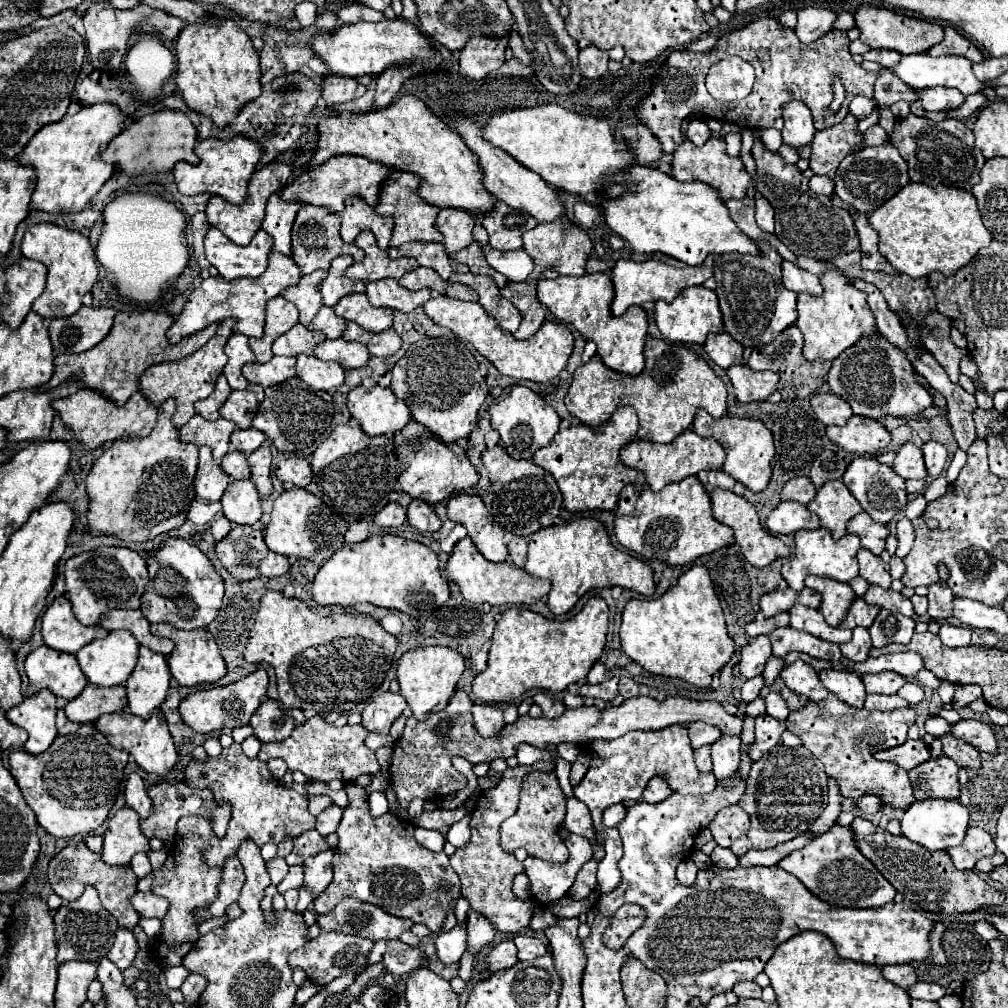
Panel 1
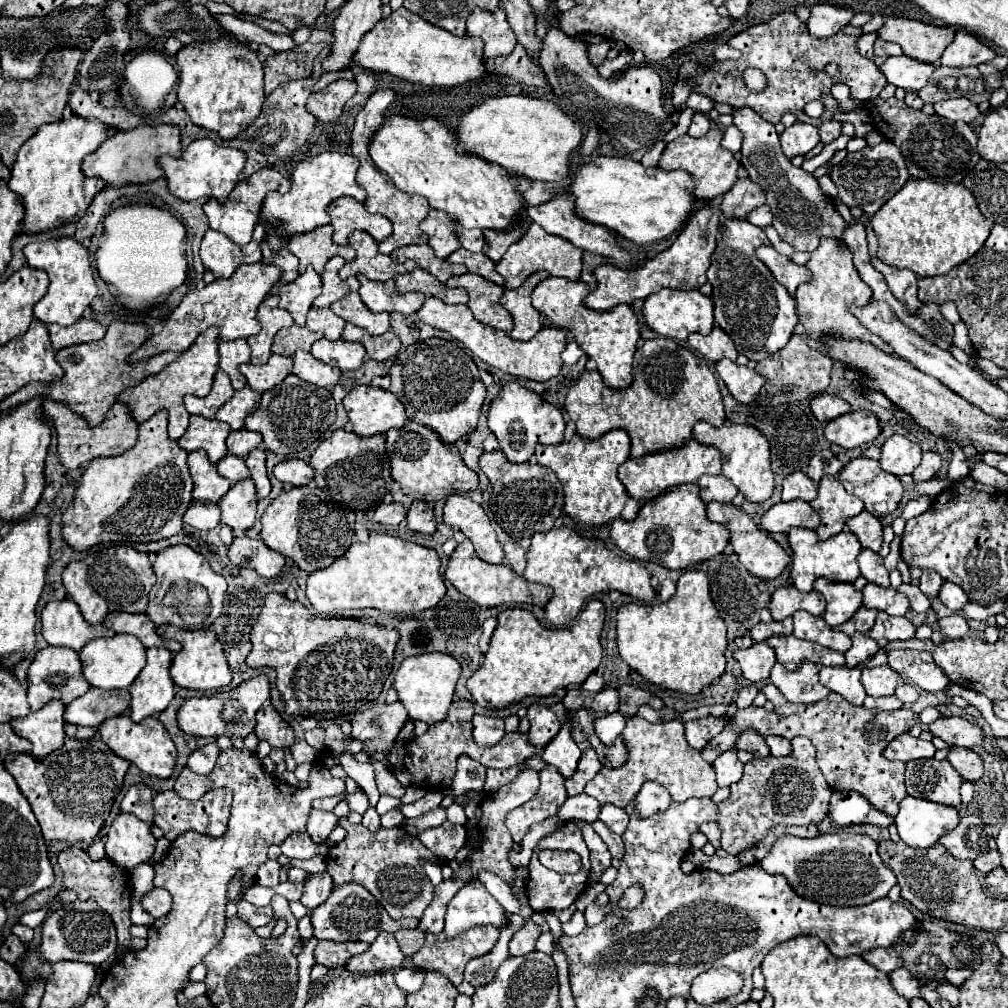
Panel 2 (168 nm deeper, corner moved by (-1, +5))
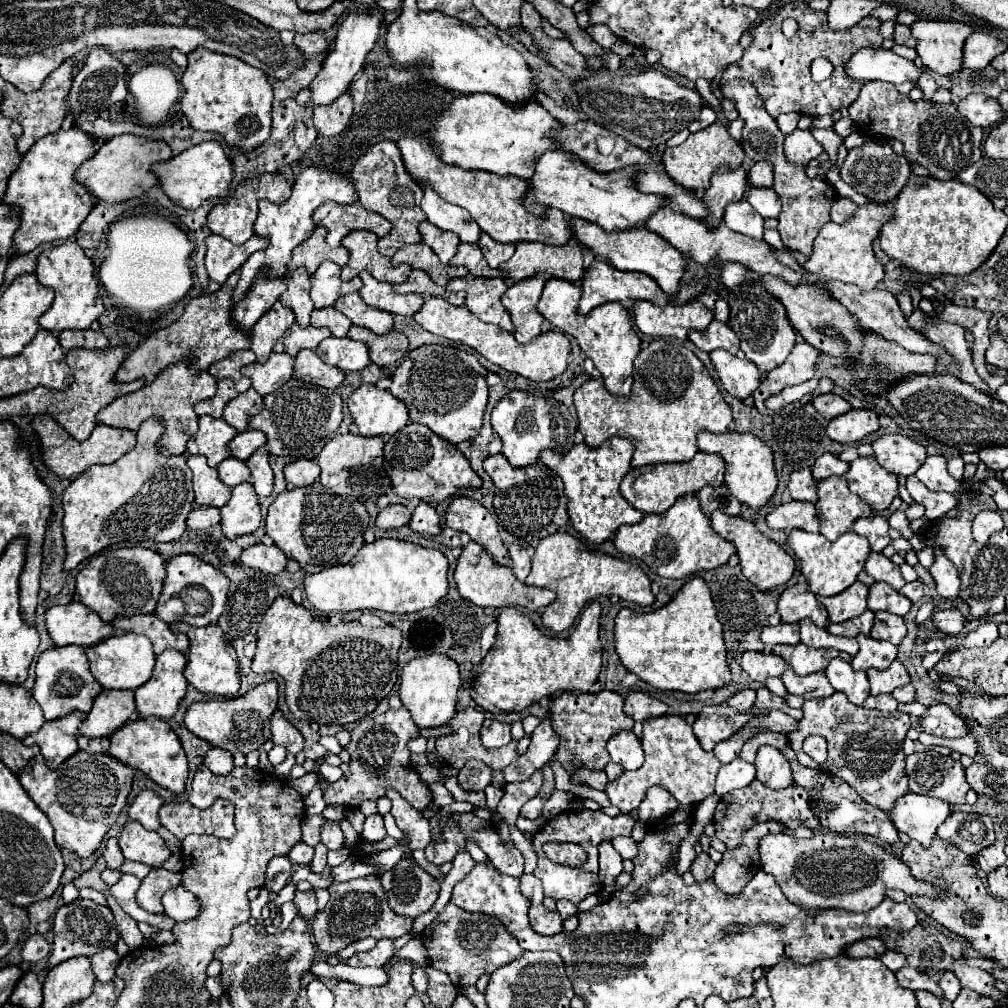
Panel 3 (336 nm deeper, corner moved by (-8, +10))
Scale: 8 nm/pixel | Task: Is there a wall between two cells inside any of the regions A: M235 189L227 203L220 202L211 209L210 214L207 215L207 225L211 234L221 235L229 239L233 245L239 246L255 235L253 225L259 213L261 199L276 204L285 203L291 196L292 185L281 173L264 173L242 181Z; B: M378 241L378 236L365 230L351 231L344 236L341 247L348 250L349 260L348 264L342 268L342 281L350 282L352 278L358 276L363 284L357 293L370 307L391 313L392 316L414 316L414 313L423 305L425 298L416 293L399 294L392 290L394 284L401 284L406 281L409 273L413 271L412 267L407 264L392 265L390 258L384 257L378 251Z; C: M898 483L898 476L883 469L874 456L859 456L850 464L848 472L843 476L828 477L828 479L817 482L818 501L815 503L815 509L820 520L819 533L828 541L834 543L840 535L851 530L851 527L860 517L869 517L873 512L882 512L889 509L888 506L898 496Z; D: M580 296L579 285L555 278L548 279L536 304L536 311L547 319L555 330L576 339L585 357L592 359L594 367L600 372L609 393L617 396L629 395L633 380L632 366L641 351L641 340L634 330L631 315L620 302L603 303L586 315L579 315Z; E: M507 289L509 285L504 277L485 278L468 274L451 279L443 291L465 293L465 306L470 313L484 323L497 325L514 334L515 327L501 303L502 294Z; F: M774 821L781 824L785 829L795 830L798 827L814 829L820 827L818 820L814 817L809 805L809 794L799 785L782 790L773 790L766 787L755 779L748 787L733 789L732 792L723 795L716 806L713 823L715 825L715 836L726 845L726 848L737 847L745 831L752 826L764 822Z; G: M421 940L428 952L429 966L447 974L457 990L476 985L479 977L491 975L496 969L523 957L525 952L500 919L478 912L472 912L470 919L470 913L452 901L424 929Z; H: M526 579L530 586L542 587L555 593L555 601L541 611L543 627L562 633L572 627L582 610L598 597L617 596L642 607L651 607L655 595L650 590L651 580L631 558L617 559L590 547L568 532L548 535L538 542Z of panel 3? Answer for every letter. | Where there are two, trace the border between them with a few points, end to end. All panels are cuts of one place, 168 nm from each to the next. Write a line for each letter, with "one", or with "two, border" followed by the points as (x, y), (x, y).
A: one
B: two, border (358, 275), (362, 270), (367, 270), (375, 278), (385, 281), (391, 286)
C: two, border (843, 476), (849, 489), (859, 496), (873, 511)
D: one
E: one
F: one
G: one
H: one

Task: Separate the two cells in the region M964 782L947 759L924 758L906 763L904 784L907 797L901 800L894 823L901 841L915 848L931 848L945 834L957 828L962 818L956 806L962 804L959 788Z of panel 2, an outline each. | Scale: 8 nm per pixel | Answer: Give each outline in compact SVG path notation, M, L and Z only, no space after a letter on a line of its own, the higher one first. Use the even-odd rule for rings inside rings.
M924 758L906 763L904 784L908 796L924 798L947 806L959 806L959 788L964 782L947 759Z
M907 795L901 800L894 823L903 843L915 848L931 848L957 828L961 818L956 807Z

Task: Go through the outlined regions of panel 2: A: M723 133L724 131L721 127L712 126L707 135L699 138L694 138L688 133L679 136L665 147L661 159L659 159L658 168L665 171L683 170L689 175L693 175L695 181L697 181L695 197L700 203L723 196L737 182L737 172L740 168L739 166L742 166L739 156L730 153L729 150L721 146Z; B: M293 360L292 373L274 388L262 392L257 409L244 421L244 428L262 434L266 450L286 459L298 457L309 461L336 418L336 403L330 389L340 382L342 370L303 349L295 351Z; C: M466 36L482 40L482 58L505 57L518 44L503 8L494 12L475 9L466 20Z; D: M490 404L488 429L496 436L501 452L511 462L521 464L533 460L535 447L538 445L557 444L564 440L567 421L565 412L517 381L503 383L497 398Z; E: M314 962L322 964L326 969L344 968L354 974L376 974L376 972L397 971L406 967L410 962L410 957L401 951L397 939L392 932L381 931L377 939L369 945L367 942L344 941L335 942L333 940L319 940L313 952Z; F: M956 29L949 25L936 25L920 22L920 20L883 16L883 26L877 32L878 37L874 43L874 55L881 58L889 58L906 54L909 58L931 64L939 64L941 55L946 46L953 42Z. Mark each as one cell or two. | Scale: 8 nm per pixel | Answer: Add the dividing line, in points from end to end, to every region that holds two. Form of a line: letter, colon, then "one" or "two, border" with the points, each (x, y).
A: one
B: two, border (292, 373), (305, 381), (329, 389)
C: one
D: one
E: two, border (370, 945), (365, 951), (354, 956), (347, 963), (346, 967)
F: two, border (878, 38), (895, 42), (902, 49), (903, 53)

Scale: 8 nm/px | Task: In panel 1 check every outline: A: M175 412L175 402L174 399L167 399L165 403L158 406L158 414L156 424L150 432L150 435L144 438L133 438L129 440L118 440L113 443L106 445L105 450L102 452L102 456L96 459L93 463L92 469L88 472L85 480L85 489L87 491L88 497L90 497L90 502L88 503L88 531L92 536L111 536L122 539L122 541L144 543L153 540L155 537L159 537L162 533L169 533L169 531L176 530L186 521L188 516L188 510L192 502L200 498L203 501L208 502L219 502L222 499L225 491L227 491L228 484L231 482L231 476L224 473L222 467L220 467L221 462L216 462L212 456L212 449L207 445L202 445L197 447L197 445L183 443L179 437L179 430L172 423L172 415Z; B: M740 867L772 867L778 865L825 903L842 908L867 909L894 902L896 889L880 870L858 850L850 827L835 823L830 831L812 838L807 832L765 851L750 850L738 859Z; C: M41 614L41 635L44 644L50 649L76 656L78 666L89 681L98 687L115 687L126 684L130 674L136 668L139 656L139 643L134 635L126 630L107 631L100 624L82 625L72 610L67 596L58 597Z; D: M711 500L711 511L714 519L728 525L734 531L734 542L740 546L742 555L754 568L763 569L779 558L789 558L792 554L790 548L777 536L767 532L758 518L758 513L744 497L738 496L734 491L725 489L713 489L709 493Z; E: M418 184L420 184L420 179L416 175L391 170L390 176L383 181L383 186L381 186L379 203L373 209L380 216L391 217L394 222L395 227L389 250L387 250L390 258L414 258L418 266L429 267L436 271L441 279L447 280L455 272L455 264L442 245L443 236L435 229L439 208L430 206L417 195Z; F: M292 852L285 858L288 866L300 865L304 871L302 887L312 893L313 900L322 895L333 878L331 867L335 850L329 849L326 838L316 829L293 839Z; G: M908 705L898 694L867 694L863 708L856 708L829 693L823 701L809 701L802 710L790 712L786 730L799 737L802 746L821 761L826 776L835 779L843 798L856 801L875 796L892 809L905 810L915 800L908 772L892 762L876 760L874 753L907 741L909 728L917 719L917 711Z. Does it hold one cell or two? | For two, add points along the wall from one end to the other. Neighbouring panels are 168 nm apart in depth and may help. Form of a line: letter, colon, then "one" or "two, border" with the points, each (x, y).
A: two, border (199, 447), (197, 449), (197, 465), (193, 477), (193, 488), (197, 497)
B: two, border (812, 838), (786, 854), (777, 864)
C: two, border (109, 631), (105, 636), (88, 642), (76, 655)
D: one
E: two, border (441, 242), (413, 240), (389, 248)
F: two, border (328, 849), (309, 856), (301, 865)
G: two, border (907, 707), (894, 710), (868, 710), (863, 708)

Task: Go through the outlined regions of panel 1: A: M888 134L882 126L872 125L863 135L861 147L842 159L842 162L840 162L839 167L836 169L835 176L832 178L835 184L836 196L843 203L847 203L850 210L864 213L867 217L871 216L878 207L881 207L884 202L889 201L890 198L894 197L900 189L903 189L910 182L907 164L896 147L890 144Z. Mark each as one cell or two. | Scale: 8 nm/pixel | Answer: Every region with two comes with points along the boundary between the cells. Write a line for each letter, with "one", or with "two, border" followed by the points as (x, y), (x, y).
A: two, border (888, 142), (874, 145), (861, 147)

